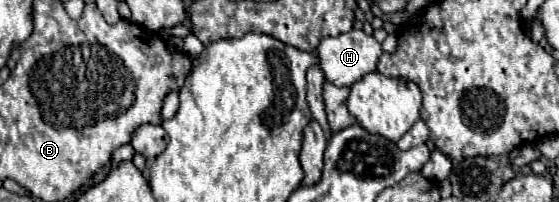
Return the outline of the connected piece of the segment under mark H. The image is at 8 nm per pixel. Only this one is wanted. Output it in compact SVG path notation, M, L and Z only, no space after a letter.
M353 28L351 32L339 34L335 38L323 38L321 44L317 46L317 54L319 54L319 66L325 74L325 78L335 86L351 88L365 74L377 70L377 62L379 62L379 56L383 54L383 50L381 50L381 44L373 36L365 34L363 30Z

